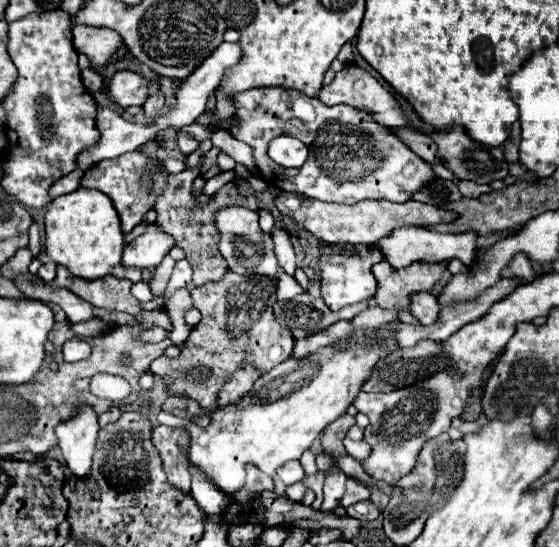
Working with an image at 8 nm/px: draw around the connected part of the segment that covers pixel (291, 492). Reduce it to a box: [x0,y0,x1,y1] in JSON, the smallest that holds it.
[286,481,306,503]

